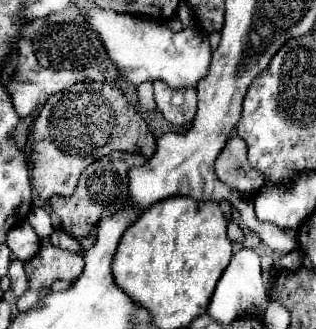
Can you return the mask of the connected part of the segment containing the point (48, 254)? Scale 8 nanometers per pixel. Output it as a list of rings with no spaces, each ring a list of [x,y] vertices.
[[[48,239],[42,240],[35,259],[25,263],[29,289],[17,299],[17,309],[27,311],[31,305],[35,305],[35,301],[39,301],[39,299],[31,299],[33,297],[31,293],[43,297],[51,289],[51,283],[55,281],[75,283],[81,271],[83,271],[83,255],[63,249],[53,249]]]

